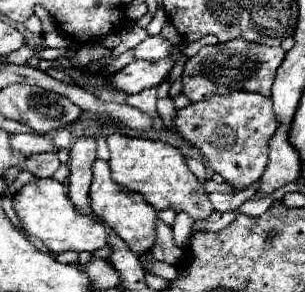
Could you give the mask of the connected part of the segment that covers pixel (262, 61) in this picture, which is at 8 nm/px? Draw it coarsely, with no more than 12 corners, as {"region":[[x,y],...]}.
{"region":[[248,40],[204,46],[184,66],[192,102],[270,88],[284,54]]}

